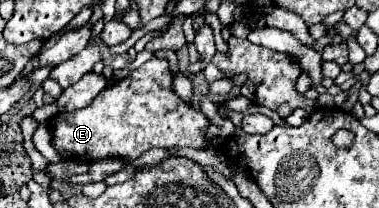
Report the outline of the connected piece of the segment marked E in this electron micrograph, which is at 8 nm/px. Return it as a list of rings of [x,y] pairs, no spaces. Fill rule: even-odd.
[[[151,59],[139,69],[131,71],[119,83],[107,85],[89,107],[75,113],[57,113],[51,119],[53,147],[69,151],[79,161],[97,161],[105,157],[137,159],[153,147],[195,147],[205,149],[209,119],[189,107],[173,93],[173,79],[167,59]]]

